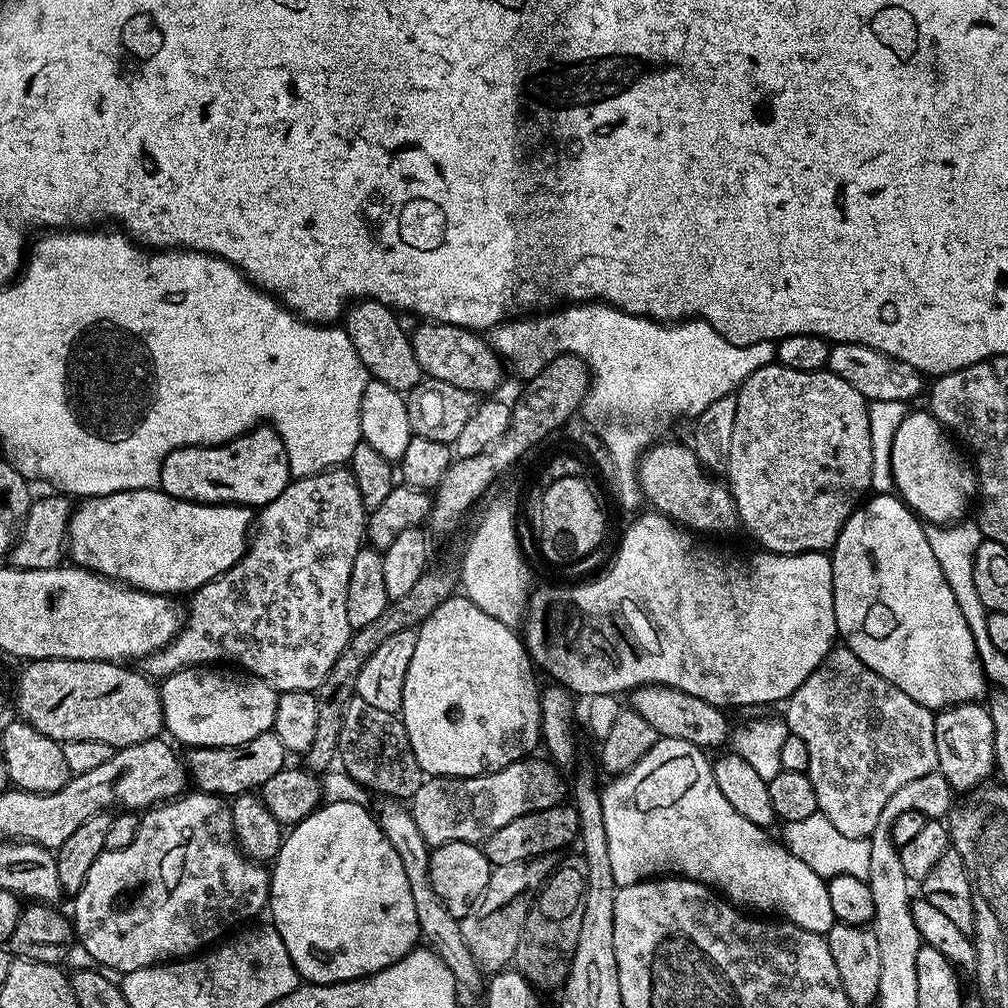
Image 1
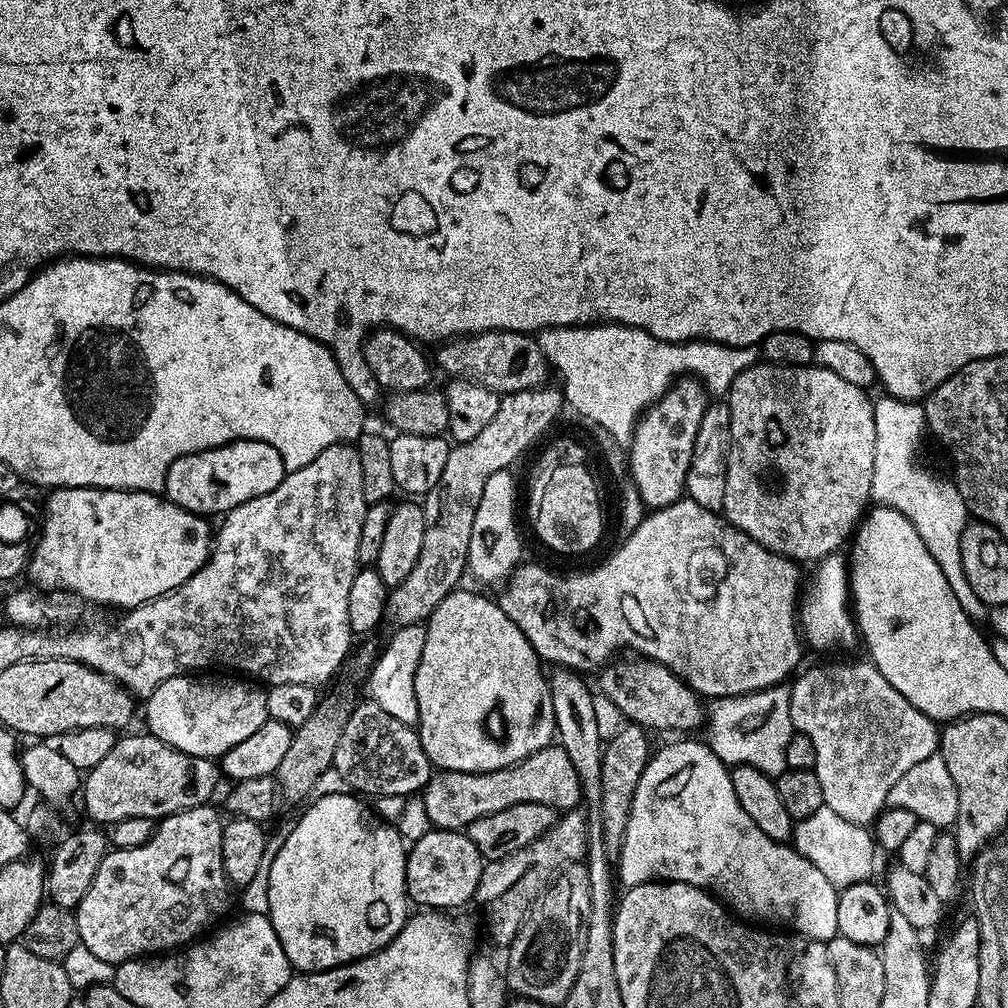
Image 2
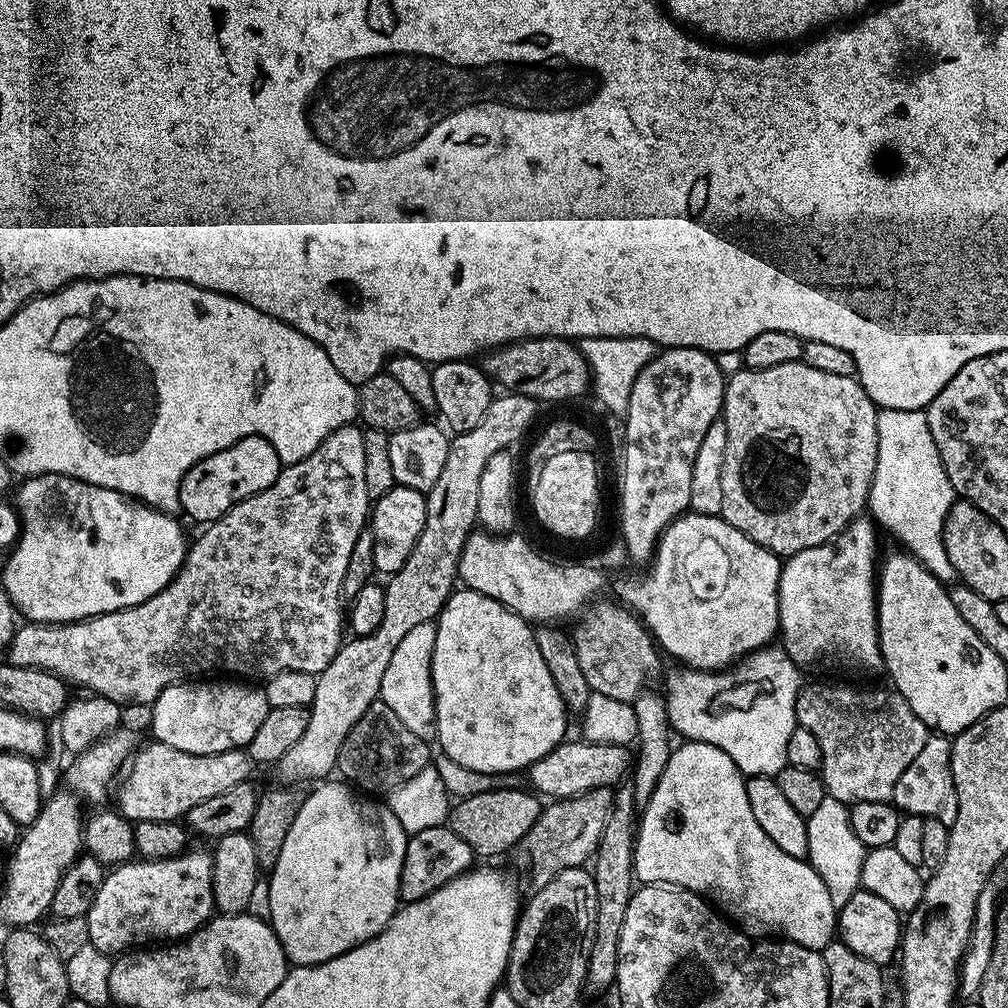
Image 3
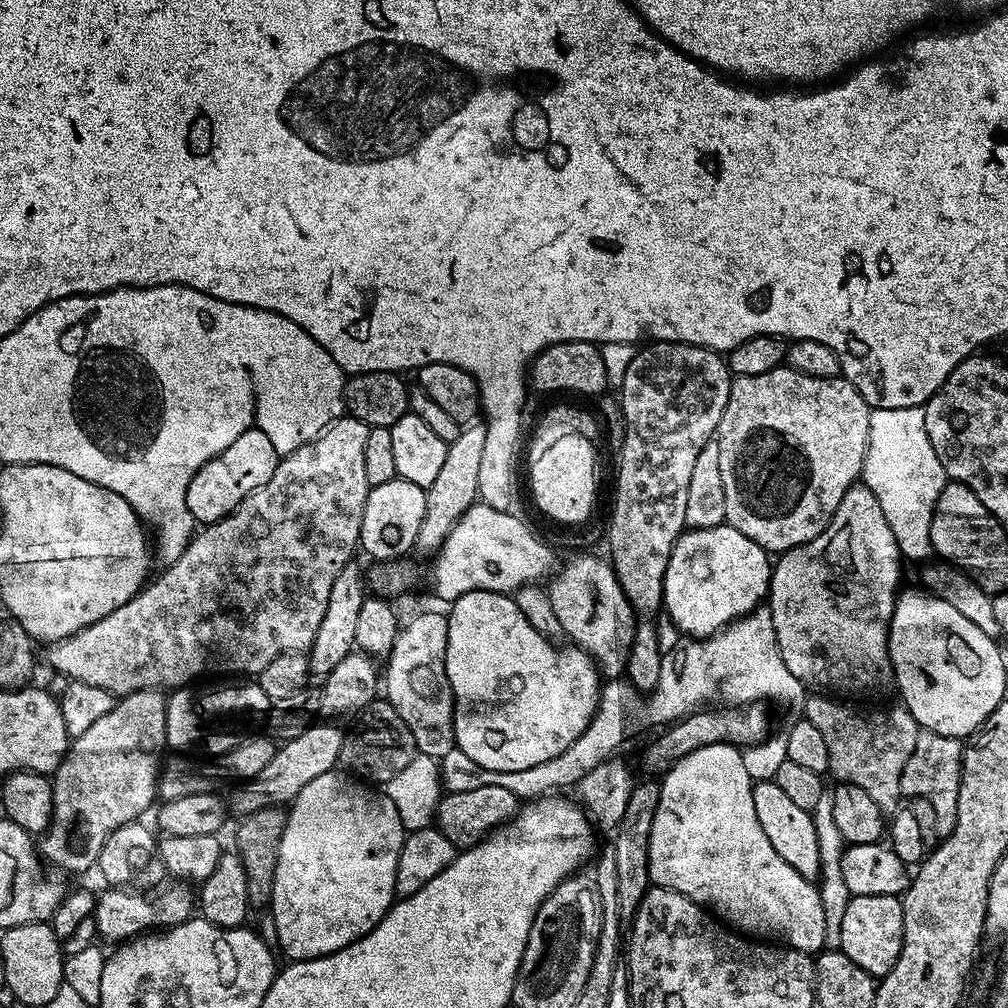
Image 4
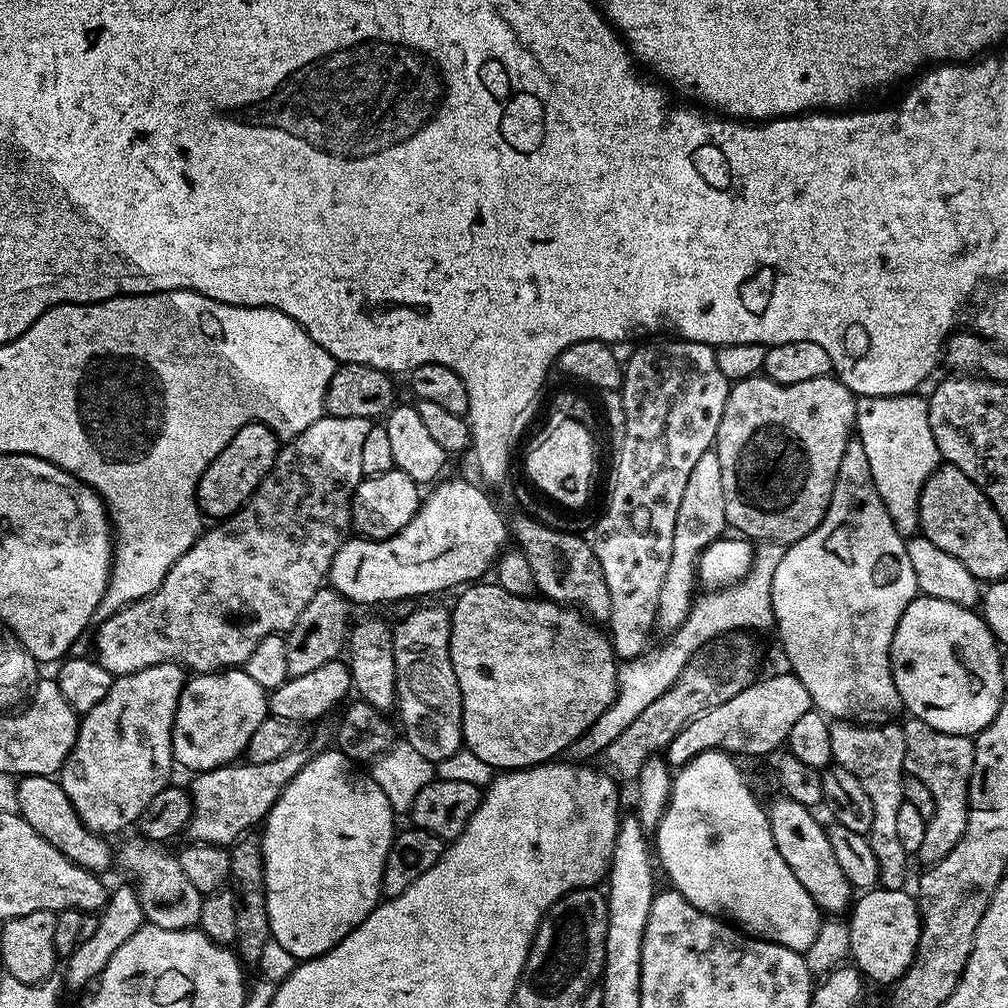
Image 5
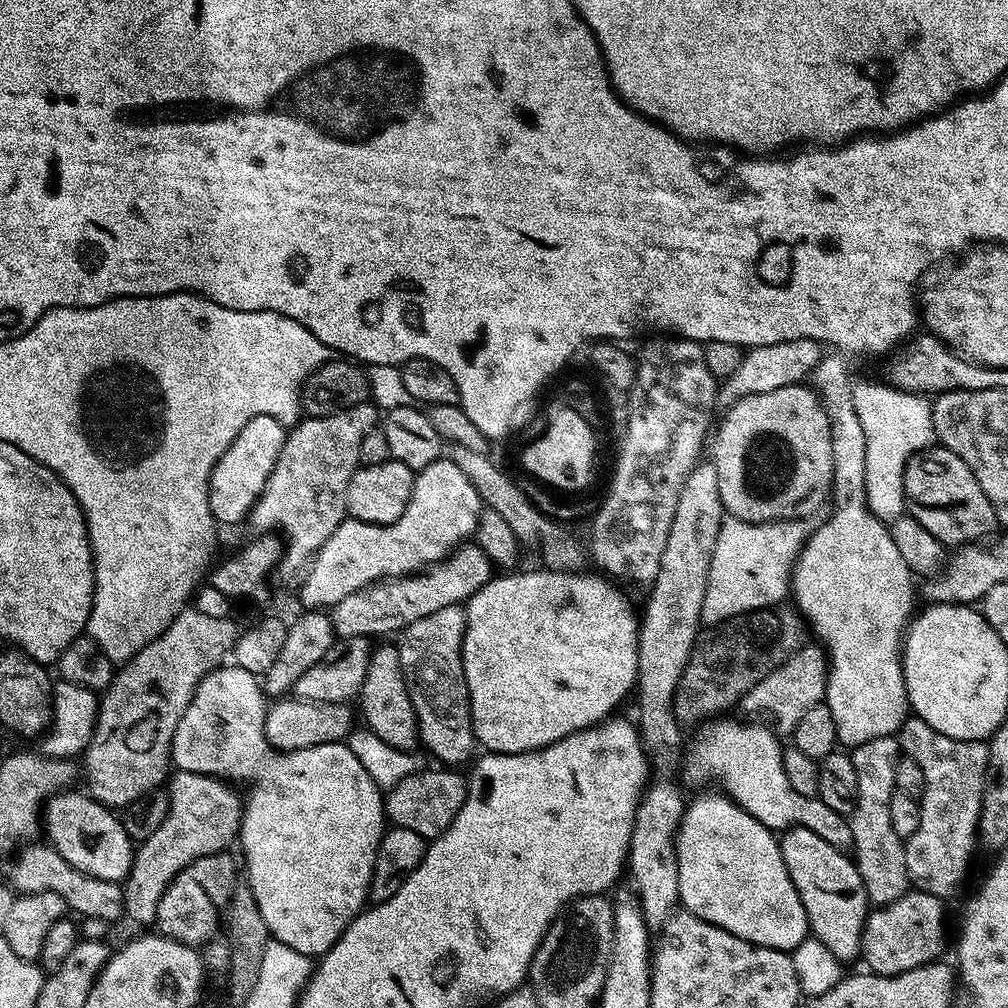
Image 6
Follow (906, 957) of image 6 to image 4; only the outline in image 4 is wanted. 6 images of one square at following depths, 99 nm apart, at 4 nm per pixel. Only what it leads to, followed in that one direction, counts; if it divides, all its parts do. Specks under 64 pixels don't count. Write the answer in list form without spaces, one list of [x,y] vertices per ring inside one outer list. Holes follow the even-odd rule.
[[[886,894],[853,896],[842,918],[839,951],[844,952],[846,958],[850,958],[850,962],[858,962],[858,966],[862,966],[866,974],[873,978],[882,978],[890,974],[894,962],[898,962],[903,937],[904,901],[900,896]]]

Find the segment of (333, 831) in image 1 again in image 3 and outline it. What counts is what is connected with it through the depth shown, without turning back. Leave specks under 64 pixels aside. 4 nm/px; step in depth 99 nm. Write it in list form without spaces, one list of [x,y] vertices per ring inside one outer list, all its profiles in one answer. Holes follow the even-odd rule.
[[[336,778],[317,783],[313,788],[316,789],[305,795],[302,806],[298,810],[298,818],[294,818],[294,826],[290,826],[290,834],[286,834],[286,842],[282,842],[282,854],[278,854],[278,862],[270,870],[272,881],[268,884],[267,919],[272,925],[278,942],[282,942],[282,950],[288,956],[289,961],[296,966],[321,964],[330,958],[338,958],[338,954],[346,954],[351,948],[356,948],[362,942],[374,938],[391,922],[397,908],[401,907],[402,904],[400,899],[400,875],[402,874],[402,862],[406,854],[409,837],[409,834],[404,832],[402,823],[398,822],[398,818],[391,812],[387,803],[379,804],[376,801],[379,799],[365,798],[355,787],[349,786]]]

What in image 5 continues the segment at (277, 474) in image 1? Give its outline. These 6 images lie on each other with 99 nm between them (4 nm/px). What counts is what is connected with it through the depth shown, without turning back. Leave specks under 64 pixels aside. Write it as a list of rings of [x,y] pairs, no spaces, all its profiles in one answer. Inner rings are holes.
[[[257,422],[242,426],[242,430],[238,430],[238,434],[230,438],[226,450],[222,450],[222,454],[218,454],[214,462],[210,462],[198,482],[196,503],[200,505],[201,513],[205,517],[227,518],[238,511],[256,487],[268,477],[268,472],[276,461],[277,451],[278,441],[269,425]]]

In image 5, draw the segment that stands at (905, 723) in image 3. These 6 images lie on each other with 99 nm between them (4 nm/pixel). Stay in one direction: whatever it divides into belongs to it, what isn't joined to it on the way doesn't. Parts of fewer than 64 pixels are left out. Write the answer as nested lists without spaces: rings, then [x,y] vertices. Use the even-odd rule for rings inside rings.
[[[838,720],[830,723],[830,750],[832,759],[840,764],[858,782],[872,803],[874,822],[866,839],[876,855],[876,866],[880,872],[879,883],[886,888],[903,885],[904,875],[908,872],[909,853],[898,842],[898,824],[896,822],[898,806],[905,803],[904,798],[904,730],[899,723],[854,724],[850,720]]]

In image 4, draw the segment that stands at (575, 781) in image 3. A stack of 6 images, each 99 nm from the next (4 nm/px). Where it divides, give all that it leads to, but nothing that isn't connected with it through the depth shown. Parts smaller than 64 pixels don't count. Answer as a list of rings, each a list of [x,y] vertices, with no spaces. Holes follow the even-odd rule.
[[[763,703],[747,705],[743,710],[736,706],[720,706],[715,710],[701,710],[685,716],[683,720],[669,723],[661,736],[656,736],[644,748],[640,756],[640,764],[647,775],[652,778],[663,777],[675,764],[682,762],[686,754],[694,754],[694,750],[702,750],[702,746],[711,744],[734,744],[751,746],[761,744],[770,735],[768,729],[768,712]],[[717,711],[717,712],[712,712]]]

